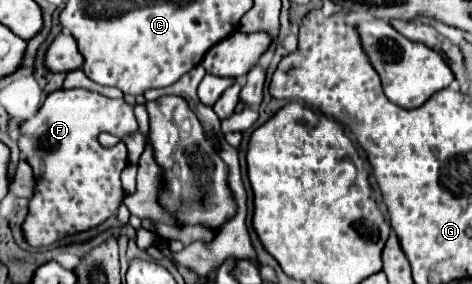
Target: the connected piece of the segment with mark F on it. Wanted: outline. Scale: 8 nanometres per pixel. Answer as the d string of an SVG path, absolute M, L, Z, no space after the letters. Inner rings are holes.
M61 88L45 98L39 112L21 126L19 138L19 148L27 154L37 178L37 190L23 222L31 246L49 246L65 234L99 226L117 212L123 198L119 174L127 166L123 138L137 132L137 128L133 106L123 98L105 98L83 88ZM101 132L115 134L119 144L103 148L97 142Z

